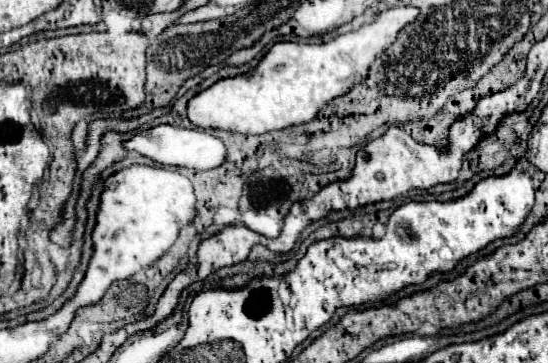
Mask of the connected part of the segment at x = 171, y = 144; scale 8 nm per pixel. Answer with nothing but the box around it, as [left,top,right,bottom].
[123,125,225,169]

